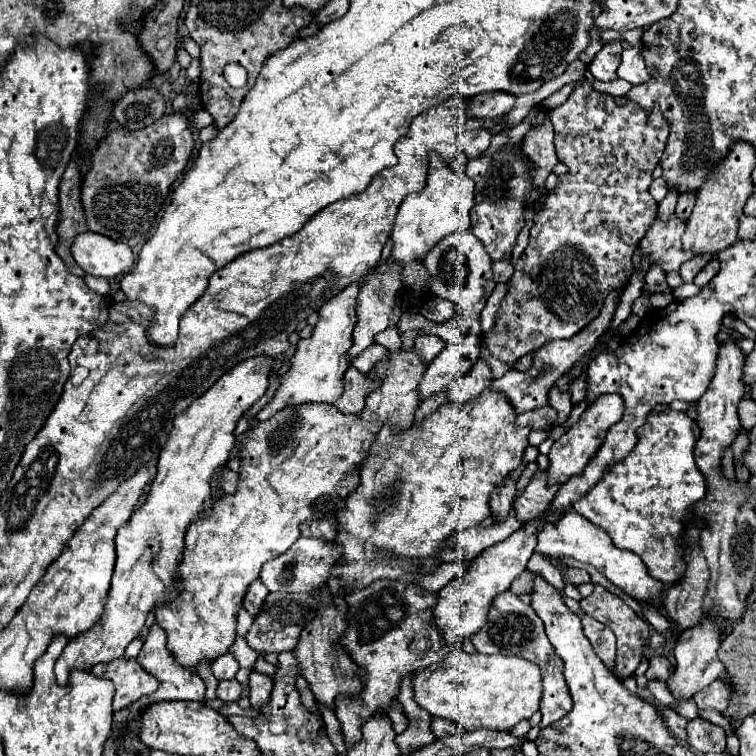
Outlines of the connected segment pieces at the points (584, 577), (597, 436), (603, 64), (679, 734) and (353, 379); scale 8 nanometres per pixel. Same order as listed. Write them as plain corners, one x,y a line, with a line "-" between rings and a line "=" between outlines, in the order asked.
566,568
564,578
566,578
566,582
570,582
570,584
574,584
574,586
590,582
590,574
588,574
586,570
582,570
582,568
=
602,394
598,396
586,410
584,414
580,416
578,424
574,424
562,438
558,438
550,452
548,452
548,458
550,458
550,466
548,466
548,482
550,484
564,484
570,476
574,474
580,474
584,470
584,466
588,464
588,460
596,454
598,446
602,444
604,436
606,436
606,430
610,426
614,426
624,414
624,402
622,402
622,396
618,394
=
608,42
602,46
602,50
594,56
594,60
590,62
590,72
596,80
602,82
610,82
616,80
618,74
618,66
620,66
620,56
622,56
622,44
620,42
=
670,706
664,708
664,720
666,720
666,726
668,726
668,730
672,732
672,736
678,738
680,742
684,742
684,740
686,740
686,724
688,724
688,720
682,718
682,716
680,716
674,708
670,708
=
350,366
344,374
344,392
340,396
338,402
334,402
334,406
344,412
344,414
362,414
364,410
364,402
366,396
376,390
382,382
378,378
370,378
368,374
362,374
358,368

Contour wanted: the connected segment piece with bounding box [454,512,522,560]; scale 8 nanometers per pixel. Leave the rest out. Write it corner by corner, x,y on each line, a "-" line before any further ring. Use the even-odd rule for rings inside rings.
514,512
508,516
506,522
502,524
494,524
490,528
470,528
470,530
462,530
462,534
456,534
454,538
454,548
462,554
464,560
472,560
476,558
482,550
502,542
506,536
510,536
512,532
516,532
522,526
522,522
518,522
514,518

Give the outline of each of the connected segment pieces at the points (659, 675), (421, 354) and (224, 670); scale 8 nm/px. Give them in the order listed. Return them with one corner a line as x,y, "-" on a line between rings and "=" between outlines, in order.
654,656
654,658
650,658
650,668
646,672
646,678
648,680
662,680
662,682
666,682
672,676
672,672
674,672
674,666
666,658
=
418,336
414,344
414,352
422,364
430,364
442,348
444,348
444,340
440,336
=
232,652
218,658
218,662
214,662
214,666
212,666
212,672
218,680
232,680
238,670
240,670
240,664

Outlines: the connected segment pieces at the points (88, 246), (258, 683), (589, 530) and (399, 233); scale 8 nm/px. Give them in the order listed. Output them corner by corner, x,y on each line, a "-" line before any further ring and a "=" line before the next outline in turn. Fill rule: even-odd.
84,232
72,244
76,264
92,276
114,278
134,268
134,252
128,244
110,240
102,234
=
252,672
250,674
250,704
252,708
264,708
270,704
270,692
274,688
274,680
266,674
=
568,510
558,522
546,524
538,532
538,546
536,552
548,556
548,558
574,558
578,562
594,566
598,572
602,572
614,586
622,588
628,596
632,596
638,602
652,602
658,598
664,590
664,584
650,578
644,562
630,550
620,550
614,546
610,536
592,522
586,522
576,510
=
430,154
430,168
426,186
420,192
412,192
400,204
392,230
392,258
396,262
422,260
434,244
438,244
450,232
470,226
470,208
474,206
474,182
442,164
438,154

